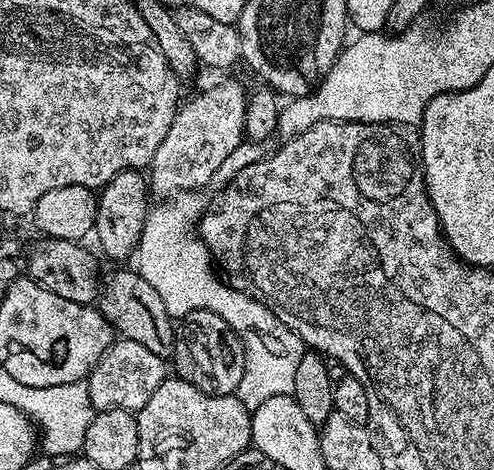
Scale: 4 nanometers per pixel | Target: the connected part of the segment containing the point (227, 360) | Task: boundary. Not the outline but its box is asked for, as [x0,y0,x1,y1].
[171,309,245,395]

